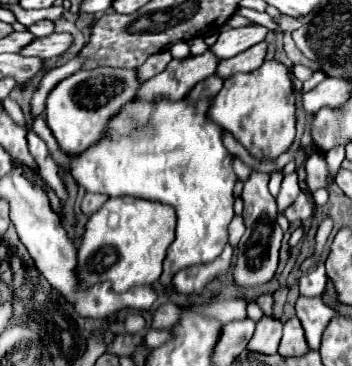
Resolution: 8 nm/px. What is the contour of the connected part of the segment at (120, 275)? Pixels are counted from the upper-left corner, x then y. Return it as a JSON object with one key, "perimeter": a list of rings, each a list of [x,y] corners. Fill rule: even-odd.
{"perimeter":[[[138,197],[108,199],[84,227],[76,265],[80,289],[88,289],[100,281],[110,281],[116,293],[126,293],[134,287],[156,283],[162,273],[166,249],[174,241],[174,227],[176,217],[172,207]]]}

